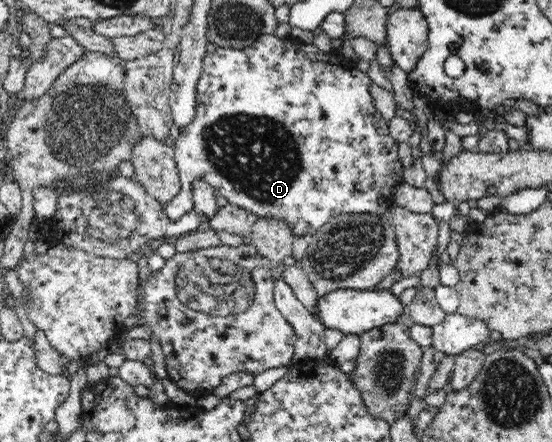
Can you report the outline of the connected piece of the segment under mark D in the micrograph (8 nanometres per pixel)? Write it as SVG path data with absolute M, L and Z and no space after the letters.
M272 34L261 35L251 46L244 49L217 47L215 52L207 53L203 59L203 68L199 77L196 90L196 113L187 130L180 134L175 142L175 161L181 178L181 190L179 196L175 196L164 212L167 220L177 222L187 212L194 210L191 185L196 179L205 179L217 192L227 199L231 205L243 208L260 218L271 218L285 221L291 229L294 237L309 238L318 228L321 228L331 218L339 214L375 214L382 218L389 217L390 210L394 206L394 188L405 183L404 166L399 159L398 143L391 137L389 120L386 120L381 111L374 105L373 97L369 92L369 86L373 81L365 71L357 69L356 64L342 54L321 50L314 41L306 43L290 36L286 39L278 38Z

